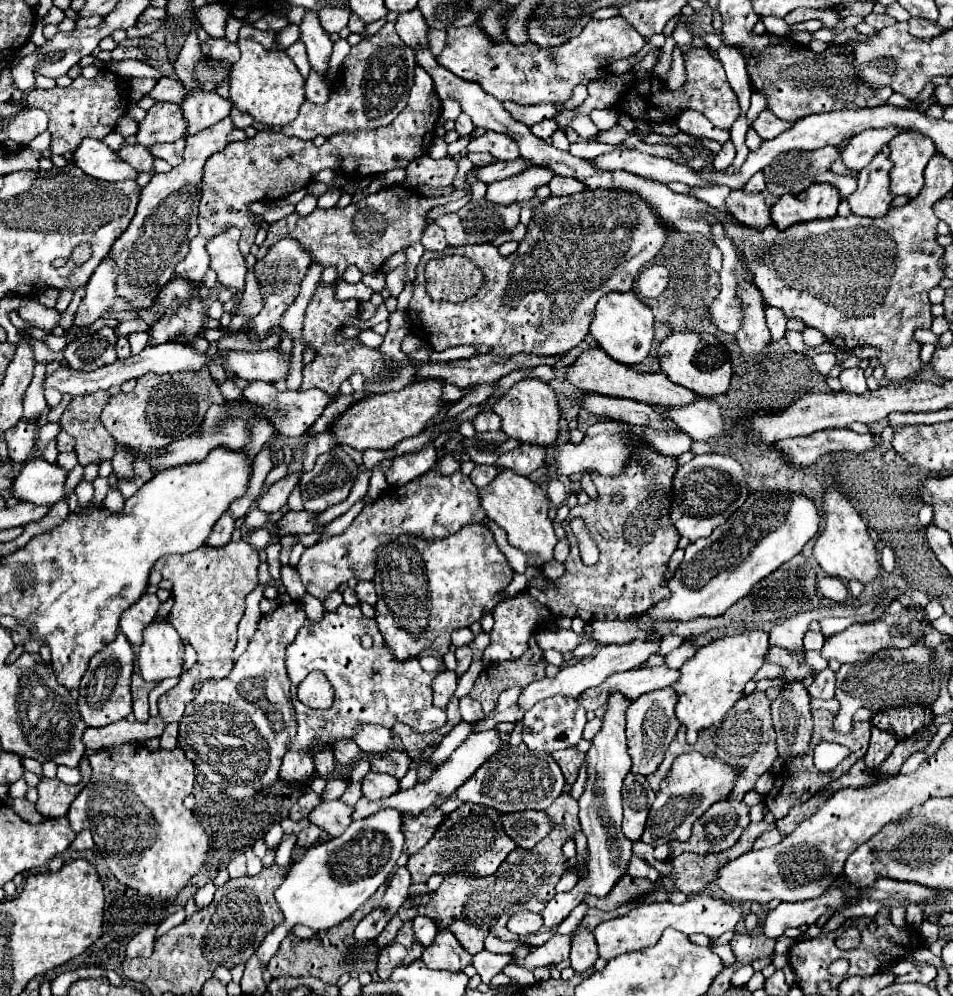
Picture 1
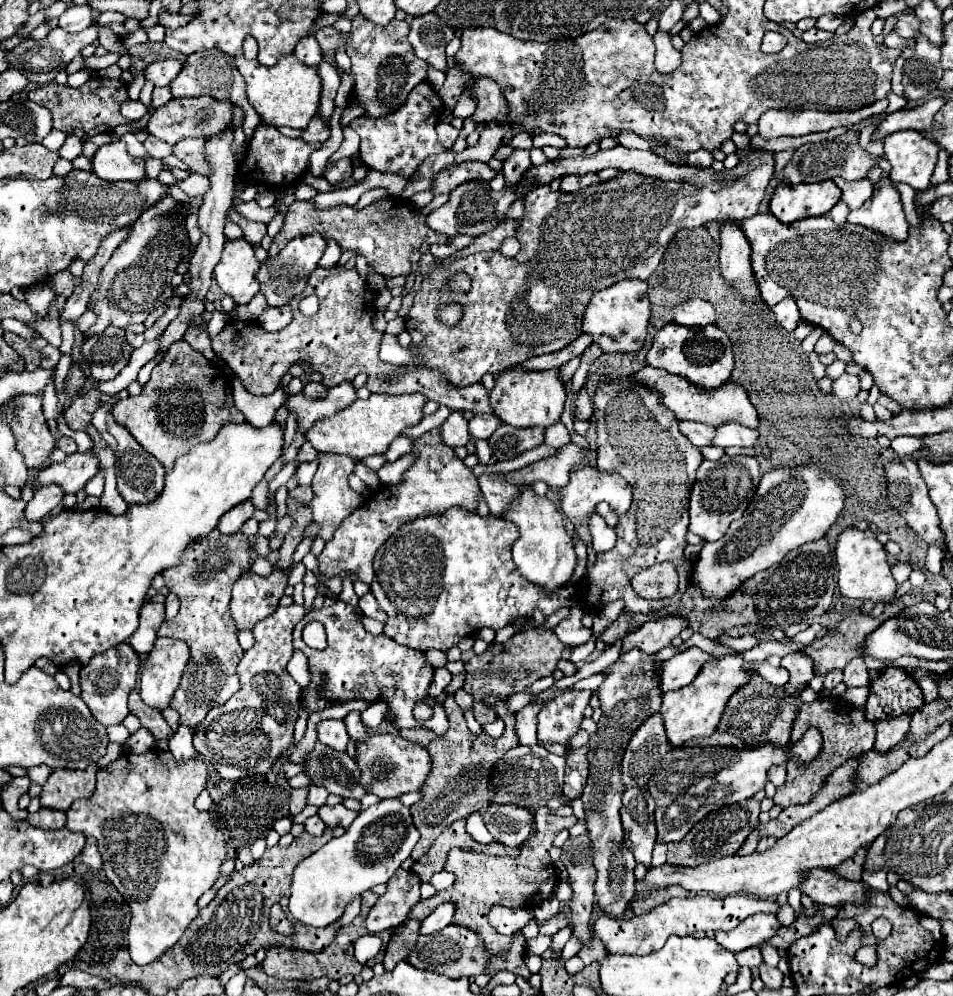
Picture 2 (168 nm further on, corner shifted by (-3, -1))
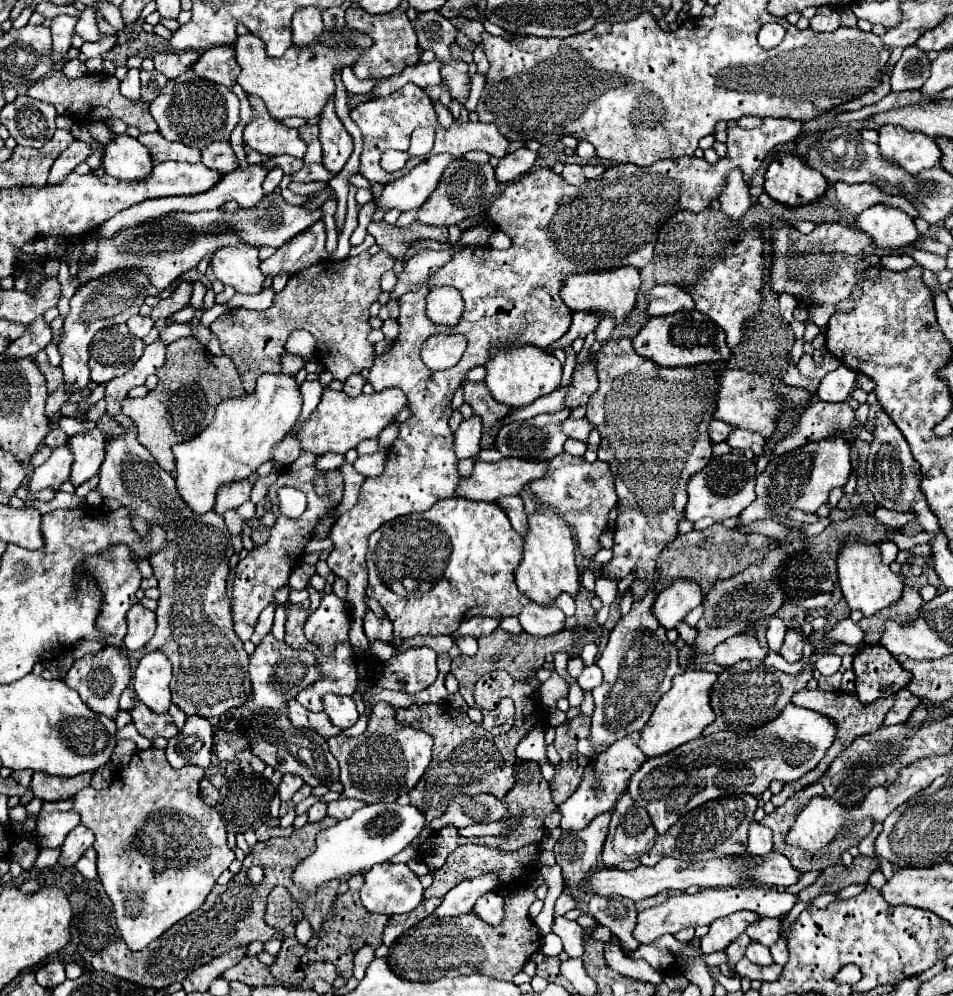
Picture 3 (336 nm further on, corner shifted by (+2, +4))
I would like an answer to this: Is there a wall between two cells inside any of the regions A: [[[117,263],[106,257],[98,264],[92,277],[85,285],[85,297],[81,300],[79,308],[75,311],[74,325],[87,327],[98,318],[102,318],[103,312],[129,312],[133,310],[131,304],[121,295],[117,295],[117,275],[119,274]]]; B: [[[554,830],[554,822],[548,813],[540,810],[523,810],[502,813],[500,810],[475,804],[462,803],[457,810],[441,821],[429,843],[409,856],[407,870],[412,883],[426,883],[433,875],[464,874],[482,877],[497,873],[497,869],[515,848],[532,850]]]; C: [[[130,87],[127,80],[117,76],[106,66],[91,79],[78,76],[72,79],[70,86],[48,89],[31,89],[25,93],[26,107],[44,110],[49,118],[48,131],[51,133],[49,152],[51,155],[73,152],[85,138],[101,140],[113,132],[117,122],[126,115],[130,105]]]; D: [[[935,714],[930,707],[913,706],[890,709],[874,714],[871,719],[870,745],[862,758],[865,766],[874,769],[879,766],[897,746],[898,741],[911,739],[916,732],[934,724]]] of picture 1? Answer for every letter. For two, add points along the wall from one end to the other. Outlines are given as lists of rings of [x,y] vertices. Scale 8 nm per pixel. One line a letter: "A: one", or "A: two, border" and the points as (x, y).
A: one
B: two, border (504, 813), (501, 816), (503, 829), (518, 846)
C: one
D: two, border (872, 727), (875, 726), (885, 730), (897, 741)

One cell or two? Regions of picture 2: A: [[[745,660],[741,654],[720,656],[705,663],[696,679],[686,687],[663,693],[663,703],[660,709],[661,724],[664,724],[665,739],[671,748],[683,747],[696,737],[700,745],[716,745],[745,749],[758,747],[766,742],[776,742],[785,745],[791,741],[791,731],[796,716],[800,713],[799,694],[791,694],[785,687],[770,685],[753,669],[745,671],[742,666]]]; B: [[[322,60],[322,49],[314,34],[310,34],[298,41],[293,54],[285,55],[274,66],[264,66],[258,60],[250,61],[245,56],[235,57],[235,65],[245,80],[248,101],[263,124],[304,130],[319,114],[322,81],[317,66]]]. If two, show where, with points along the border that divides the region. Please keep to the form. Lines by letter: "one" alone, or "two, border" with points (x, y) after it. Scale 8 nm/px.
A: two, border (749, 671), (747, 681), (727, 699), (719, 721), (709, 737)
B: two, border (292, 54), (302, 62), (316, 66)

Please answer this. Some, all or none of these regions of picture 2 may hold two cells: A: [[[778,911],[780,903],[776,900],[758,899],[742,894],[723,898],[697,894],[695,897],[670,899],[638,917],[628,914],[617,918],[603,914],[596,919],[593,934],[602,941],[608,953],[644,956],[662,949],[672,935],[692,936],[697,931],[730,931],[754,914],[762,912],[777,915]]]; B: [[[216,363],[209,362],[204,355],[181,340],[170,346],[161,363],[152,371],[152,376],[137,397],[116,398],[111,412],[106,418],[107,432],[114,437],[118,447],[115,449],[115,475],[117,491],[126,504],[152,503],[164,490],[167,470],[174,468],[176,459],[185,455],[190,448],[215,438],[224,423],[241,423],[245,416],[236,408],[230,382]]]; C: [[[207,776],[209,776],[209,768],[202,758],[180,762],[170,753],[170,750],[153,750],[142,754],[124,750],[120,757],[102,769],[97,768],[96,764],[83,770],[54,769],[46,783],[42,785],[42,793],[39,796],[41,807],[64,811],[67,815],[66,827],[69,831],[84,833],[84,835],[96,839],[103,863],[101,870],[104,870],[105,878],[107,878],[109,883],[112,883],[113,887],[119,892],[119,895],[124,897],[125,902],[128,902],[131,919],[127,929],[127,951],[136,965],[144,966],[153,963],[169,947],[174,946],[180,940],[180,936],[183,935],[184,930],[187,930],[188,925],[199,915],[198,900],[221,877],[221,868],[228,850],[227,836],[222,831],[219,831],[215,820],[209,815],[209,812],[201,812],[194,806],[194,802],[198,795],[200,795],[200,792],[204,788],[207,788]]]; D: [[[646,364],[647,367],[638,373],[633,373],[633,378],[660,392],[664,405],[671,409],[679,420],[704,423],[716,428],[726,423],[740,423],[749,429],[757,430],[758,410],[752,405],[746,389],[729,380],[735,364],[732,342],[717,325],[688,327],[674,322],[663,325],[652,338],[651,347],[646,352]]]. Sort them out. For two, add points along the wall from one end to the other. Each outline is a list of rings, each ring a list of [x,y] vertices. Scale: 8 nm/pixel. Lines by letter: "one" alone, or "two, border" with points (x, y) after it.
A: one
B: two, border (111, 411), (111, 415), (130, 432), (133, 438), (167, 469)
C: two, border (100, 769), (96, 773), (96, 785), (92, 794), (89, 797), (78, 798), (65, 812)
D: two, border (647, 366), (662, 368), (674, 374), (682, 374), (695, 384), (708, 388), (728, 381)

